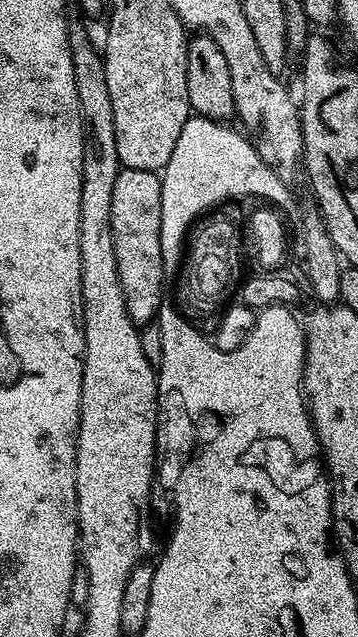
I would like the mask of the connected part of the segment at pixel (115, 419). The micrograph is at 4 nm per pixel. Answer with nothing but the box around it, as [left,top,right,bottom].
[67,18,159,618]

